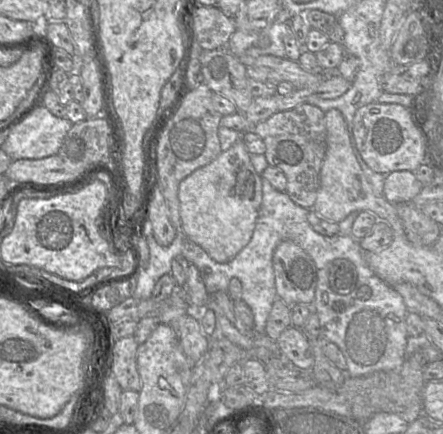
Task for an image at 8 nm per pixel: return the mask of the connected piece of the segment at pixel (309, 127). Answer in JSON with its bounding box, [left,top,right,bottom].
[249,103,327,209]

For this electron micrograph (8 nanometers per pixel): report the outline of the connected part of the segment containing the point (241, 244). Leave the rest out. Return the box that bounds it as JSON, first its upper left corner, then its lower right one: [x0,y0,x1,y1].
[178,141,262,263]

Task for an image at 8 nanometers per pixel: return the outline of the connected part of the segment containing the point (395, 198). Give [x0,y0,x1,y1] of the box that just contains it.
[383,171,422,204]

